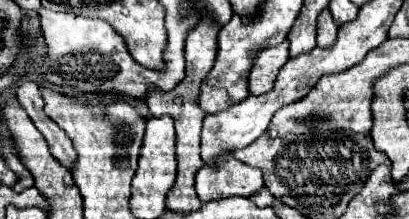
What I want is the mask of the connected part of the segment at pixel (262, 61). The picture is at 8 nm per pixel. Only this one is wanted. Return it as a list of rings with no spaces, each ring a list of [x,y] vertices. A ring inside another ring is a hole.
[[[283,41],[281,45],[263,49],[251,69],[249,75],[249,93],[251,95],[263,95],[267,91],[271,91],[271,87],[275,85],[275,77],[279,73],[279,69],[287,63],[289,59],[289,45],[287,41]]]

